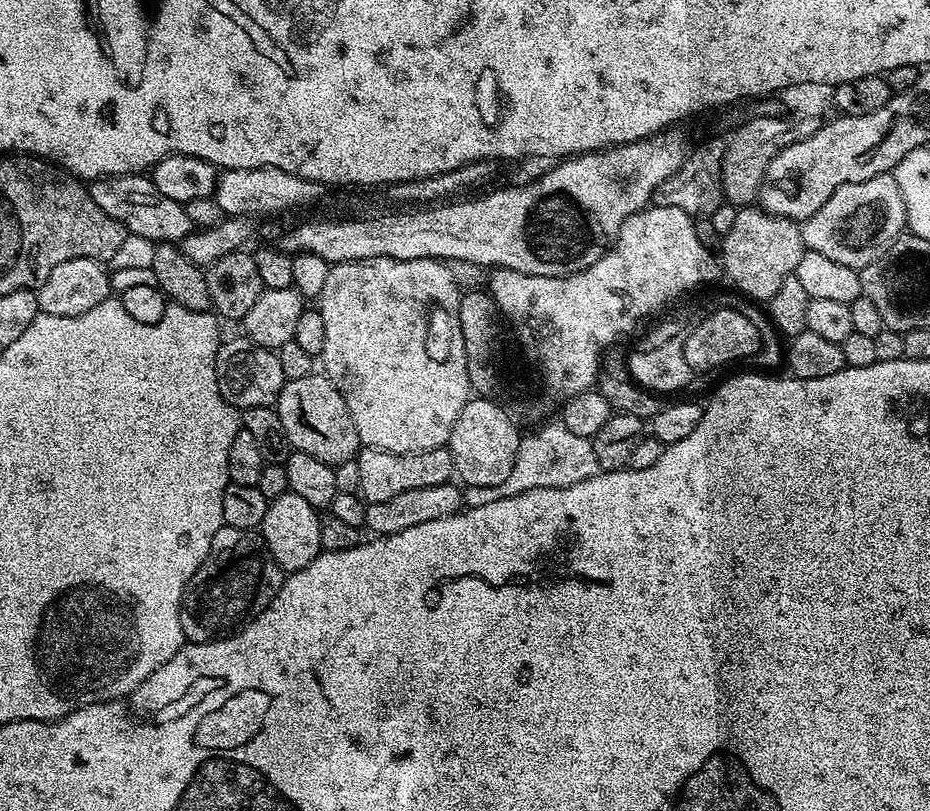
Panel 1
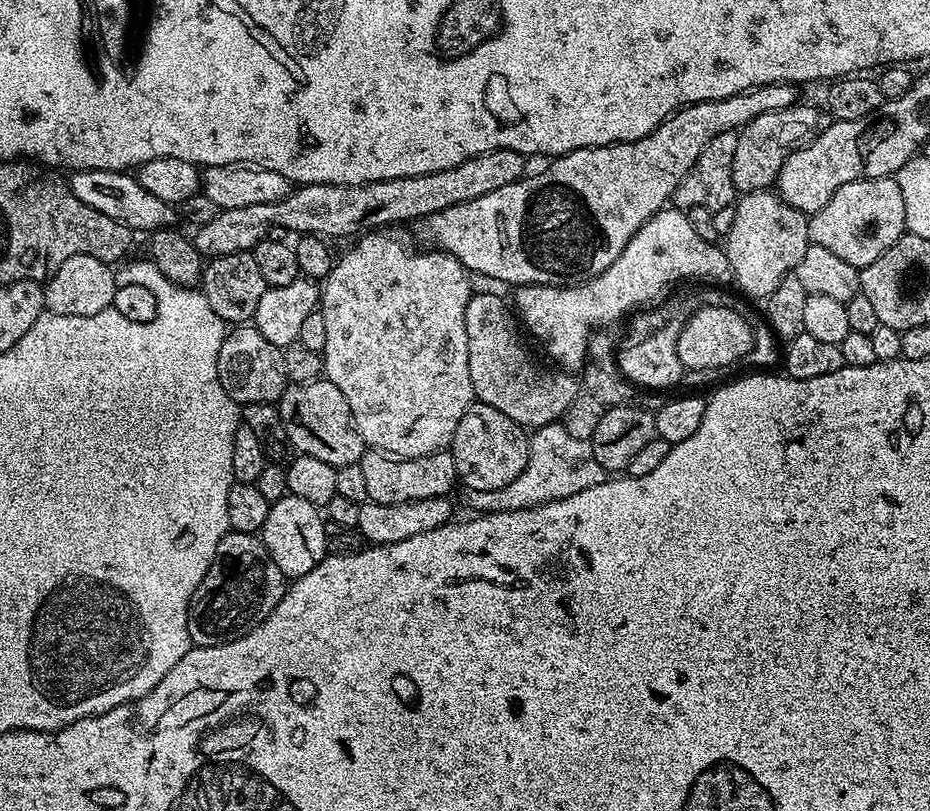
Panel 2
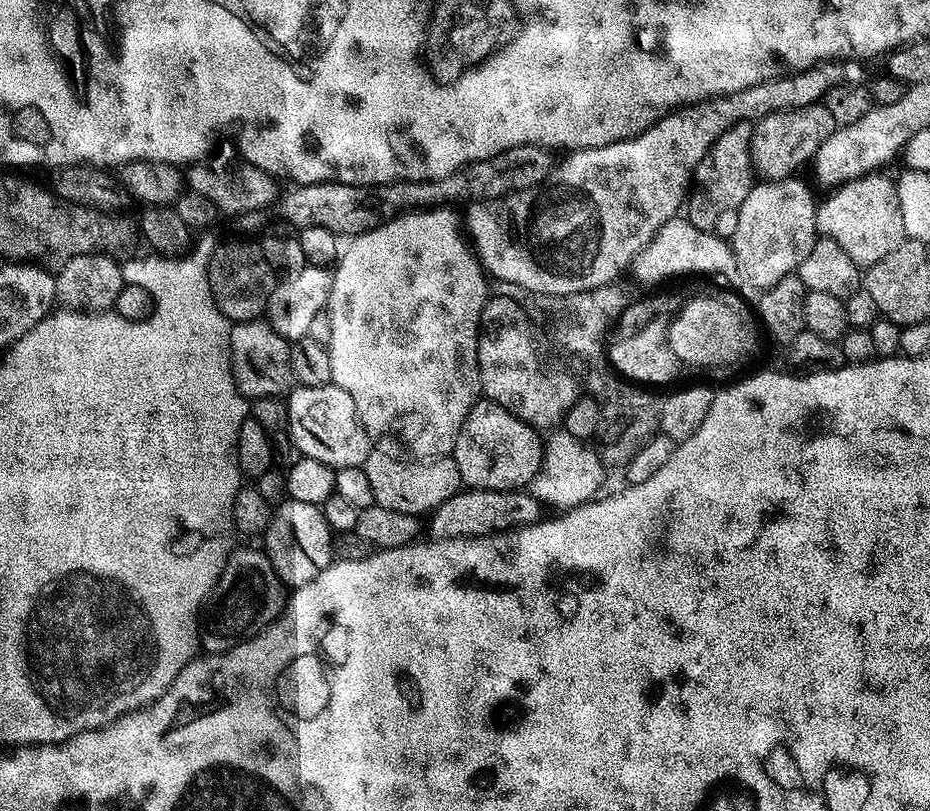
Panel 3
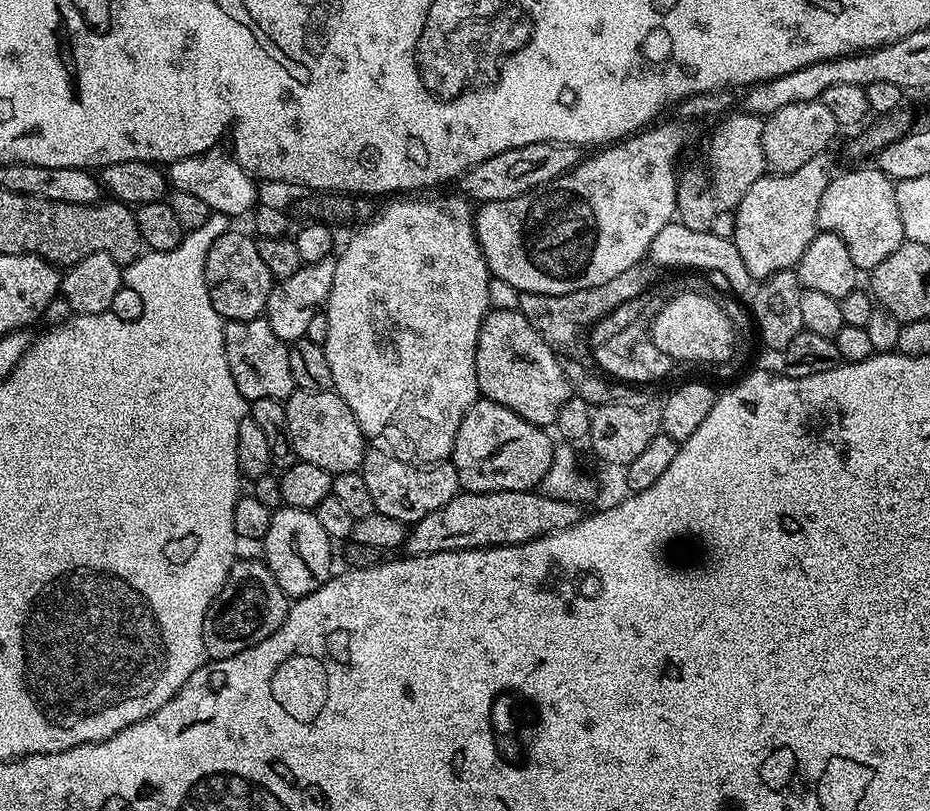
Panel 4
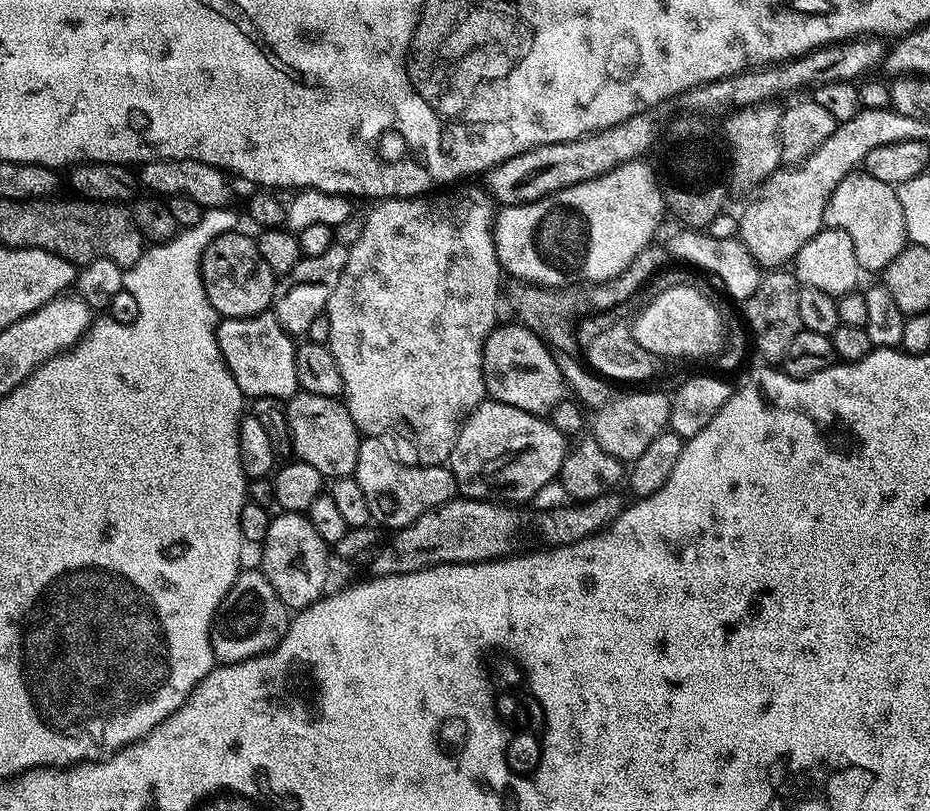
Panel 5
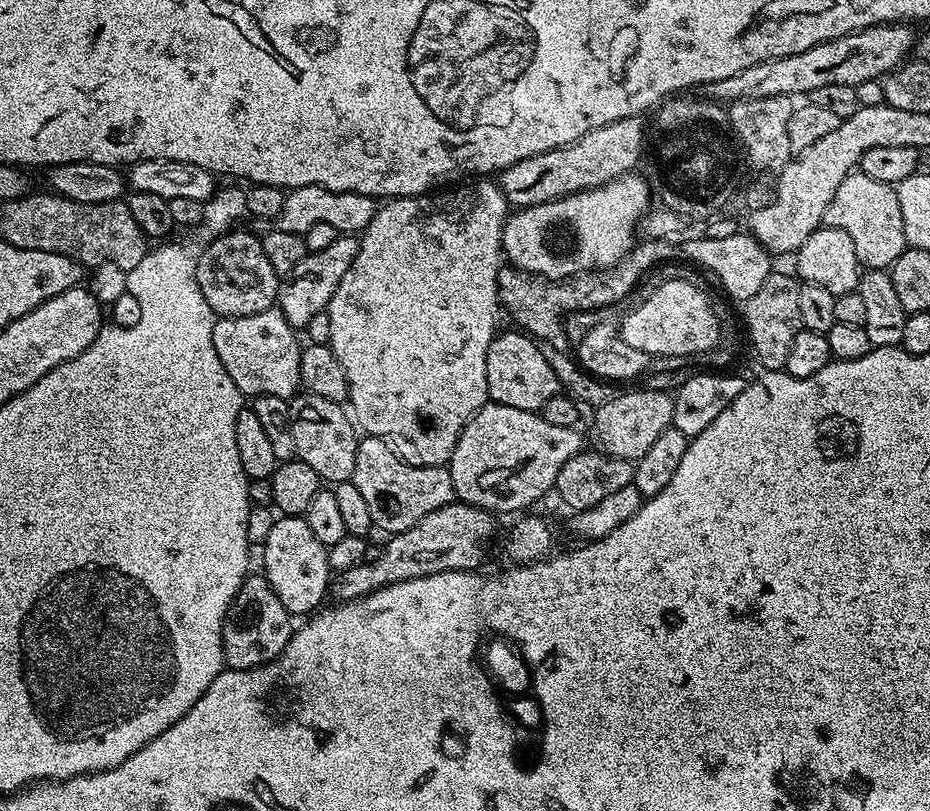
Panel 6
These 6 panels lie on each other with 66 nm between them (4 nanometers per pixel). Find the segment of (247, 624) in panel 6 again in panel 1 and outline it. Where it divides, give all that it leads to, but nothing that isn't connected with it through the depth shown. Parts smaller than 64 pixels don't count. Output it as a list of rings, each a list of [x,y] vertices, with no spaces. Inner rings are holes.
[[[227,526],[220,528],[218,534],[214,534],[214,542],[210,542],[210,554],[206,554],[184,590],[184,601],[180,603],[180,621],[185,641],[206,644],[210,640],[229,635],[233,630],[243,628],[258,614],[262,614],[262,610],[266,610],[270,602],[274,602],[278,590],[284,585],[284,577],[285,573],[281,572],[263,539],[255,531]]]

